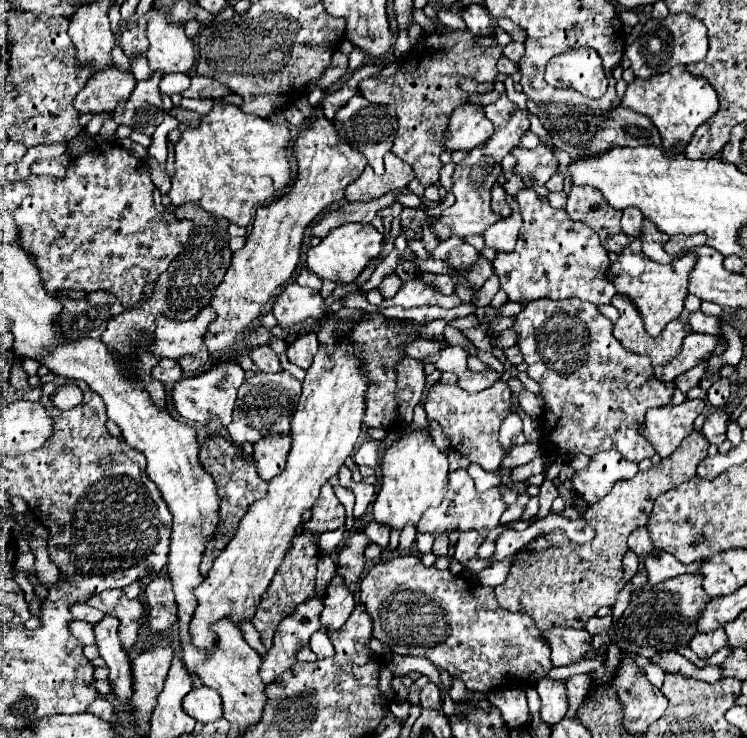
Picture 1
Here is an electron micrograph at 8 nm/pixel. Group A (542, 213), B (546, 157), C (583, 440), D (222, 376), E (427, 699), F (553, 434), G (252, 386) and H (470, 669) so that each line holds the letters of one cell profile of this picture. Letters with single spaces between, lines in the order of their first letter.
A
B
C F
D
E
G
H

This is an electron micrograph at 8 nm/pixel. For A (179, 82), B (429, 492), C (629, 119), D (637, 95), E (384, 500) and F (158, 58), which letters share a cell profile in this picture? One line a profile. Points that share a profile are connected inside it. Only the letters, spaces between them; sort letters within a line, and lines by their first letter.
A
B E
C
D
F

